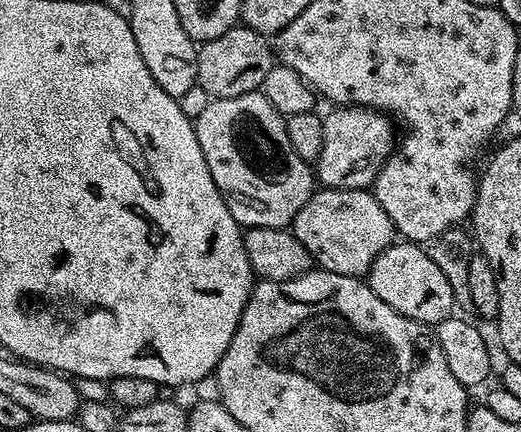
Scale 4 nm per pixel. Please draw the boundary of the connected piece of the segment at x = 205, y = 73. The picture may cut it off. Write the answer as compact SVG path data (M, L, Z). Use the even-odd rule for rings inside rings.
M235 25L198 47L197 86L209 93L211 99L240 97L261 88L264 77L276 65L276 55L267 36L245 25Z

